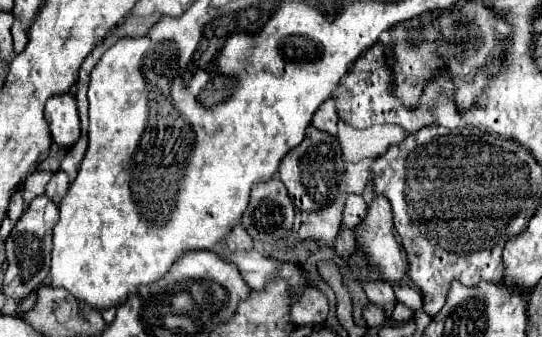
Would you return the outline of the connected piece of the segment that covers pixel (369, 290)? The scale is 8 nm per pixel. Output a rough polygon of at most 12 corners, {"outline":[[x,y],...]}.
{"outline":[[381,280],[363,284],[367,298],[387,310],[391,320],[395,296],[393,288]]}

